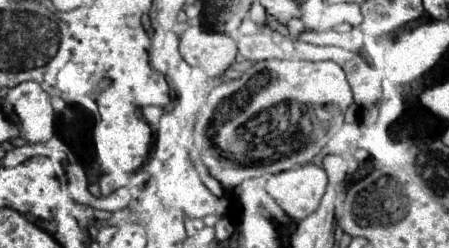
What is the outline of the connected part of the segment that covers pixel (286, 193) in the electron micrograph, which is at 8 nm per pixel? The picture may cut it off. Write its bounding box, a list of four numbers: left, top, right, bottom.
[266,164,326,222]

